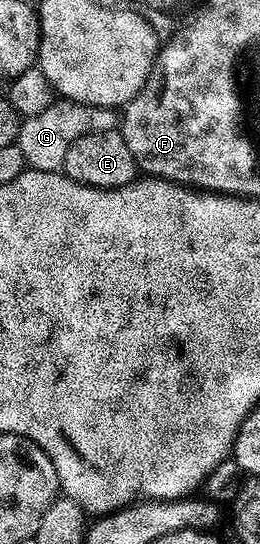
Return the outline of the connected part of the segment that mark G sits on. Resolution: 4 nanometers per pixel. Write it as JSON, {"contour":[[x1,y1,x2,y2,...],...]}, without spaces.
{"contour":[[57,99,51,107,47,107,47,111,22,120,16,144,19,151,23,151,23,159,28,168,51,174,58,172,64,166,67,150,71,148,71,143,75,143,75,139,83,139,83,135,91,135,99,131,111,131,117,129,118,125,118,114,112,109]]}

